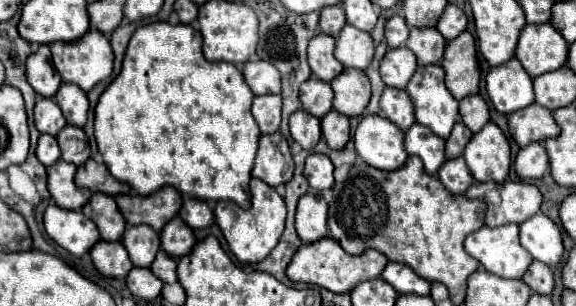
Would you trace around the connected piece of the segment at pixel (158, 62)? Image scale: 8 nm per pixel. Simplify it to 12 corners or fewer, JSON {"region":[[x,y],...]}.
{"region":[[191,24],[133,32],[95,140],[141,196],[249,208],[259,130]]}

